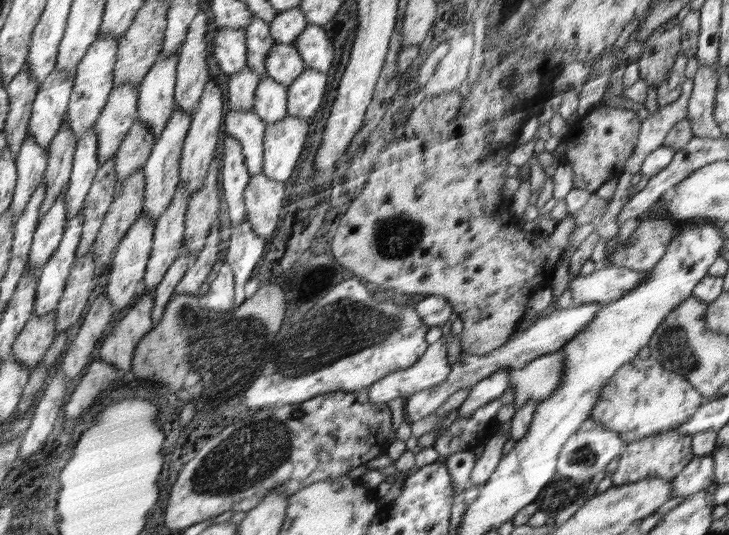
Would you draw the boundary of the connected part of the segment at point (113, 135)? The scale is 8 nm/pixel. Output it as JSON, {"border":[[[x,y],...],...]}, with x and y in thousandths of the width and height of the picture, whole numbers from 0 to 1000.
{"border":[[[166,157],[147,183],[145,202],[130,228],[134,264],[134,307],[152,299],[170,256],[189,224],[191,159]]]}

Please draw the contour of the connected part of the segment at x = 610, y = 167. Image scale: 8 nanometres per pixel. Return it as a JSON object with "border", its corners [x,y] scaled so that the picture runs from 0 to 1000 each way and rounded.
{"border":[[[826,193],[791,226],[774,254],[776,275],[770,293],[770,305],[785,308],[786,350],[816,361],[834,336],[849,333],[872,277],[878,237],[872,206],[831,202]]]}

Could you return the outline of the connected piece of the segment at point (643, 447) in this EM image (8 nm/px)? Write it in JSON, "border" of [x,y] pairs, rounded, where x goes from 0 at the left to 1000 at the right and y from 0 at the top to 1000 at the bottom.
{"border":[[[927,804],[897,811],[874,826],[861,828],[850,849],[850,865],[845,880],[838,886],[841,908],[864,907],[868,901],[883,899],[892,893],[925,895],[933,879],[952,856],[947,845],[947,811],[930,813]]]}

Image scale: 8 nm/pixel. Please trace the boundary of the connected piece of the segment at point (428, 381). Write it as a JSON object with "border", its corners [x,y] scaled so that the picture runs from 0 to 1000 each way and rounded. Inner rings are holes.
{"border":[[[604,632],[588,645],[576,675],[557,690],[538,695],[506,721],[505,751],[531,755],[543,744],[558,746],[565,736],[609,714],[619,693],[613,662],[613,643],[609,632]]]}

